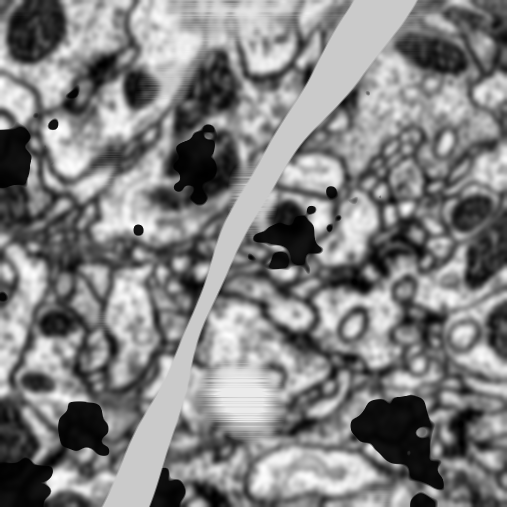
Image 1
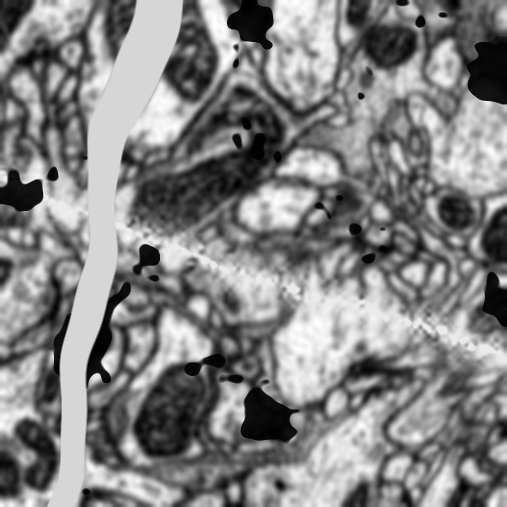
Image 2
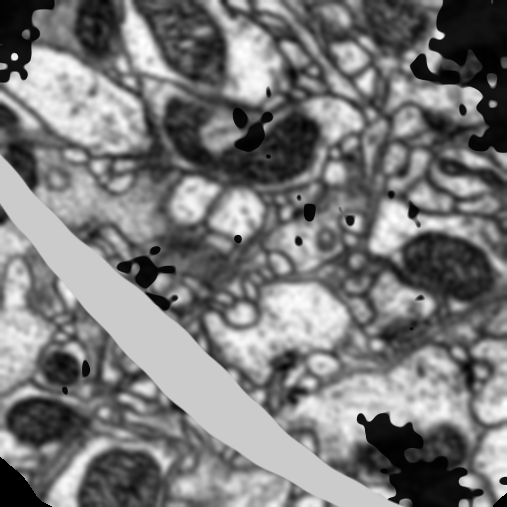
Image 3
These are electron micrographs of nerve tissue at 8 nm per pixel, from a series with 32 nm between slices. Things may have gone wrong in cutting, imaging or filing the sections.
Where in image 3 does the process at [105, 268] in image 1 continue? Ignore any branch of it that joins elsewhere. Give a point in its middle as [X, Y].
[395, 156]

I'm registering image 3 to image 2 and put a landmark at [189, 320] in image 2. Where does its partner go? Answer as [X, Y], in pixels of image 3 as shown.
[371, 219]

